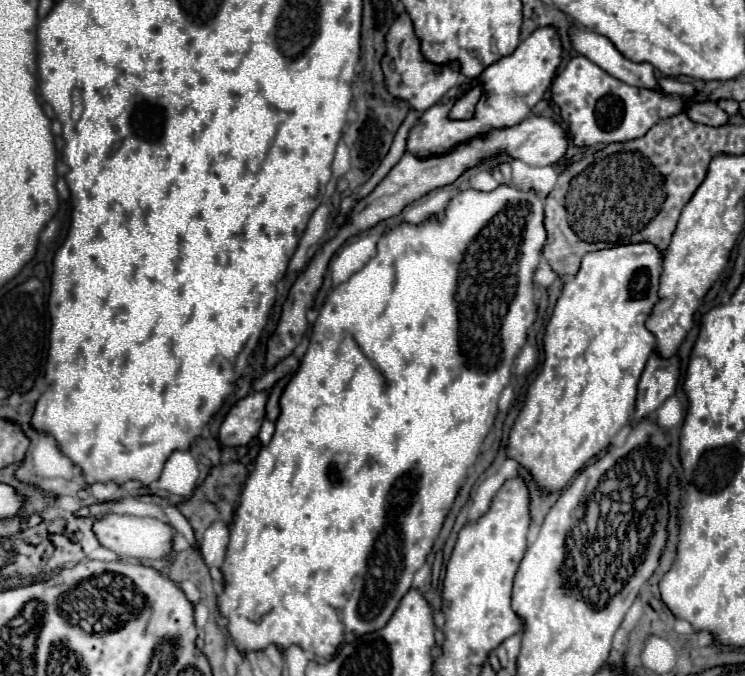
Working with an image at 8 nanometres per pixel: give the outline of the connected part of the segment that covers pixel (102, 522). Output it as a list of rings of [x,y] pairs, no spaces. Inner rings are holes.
[[[104,514],[102,518],[96,518],[96,524],[92,524],[92,532],[96,532],[96,540],[106,548],[112,550],[118,556],[132,556],[136,560],[160,560],[170,556],[174,546],[174,534],[172,526],[150,516],[132,516],[132,514]]]

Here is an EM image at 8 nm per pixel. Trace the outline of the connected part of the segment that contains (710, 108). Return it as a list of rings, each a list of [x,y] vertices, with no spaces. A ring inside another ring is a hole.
[[[690,102],[686,104],[684,108],[684,114],[692,120],[692,122],[698,122],[698,124],[706,124],[706,126],[722,126],[726,124],[728,120],[728,114],[718,108],[718,104],[714,102]]]

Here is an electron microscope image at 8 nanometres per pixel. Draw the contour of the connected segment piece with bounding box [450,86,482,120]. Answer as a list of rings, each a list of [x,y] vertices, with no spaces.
[[[480,86],[472,88],[470,92],[466,92],[466,94],[454,104],[454,108],[450,110],[450,118],[456,118],[456,120],[472,118],[472,114],[474,114],[474,106],[476,106],[476,102],[478,102],[480,96],[482,96],[482,88],[480,88]]]

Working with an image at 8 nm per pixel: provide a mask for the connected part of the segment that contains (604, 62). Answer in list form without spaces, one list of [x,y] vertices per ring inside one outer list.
[[[576,26],[570,28],[570,40],[572,46],[598,64],[602,70],[606,70],[610,76],[636,86],[636,88],[652,88],[654,92],[662,92],[656,80],[654,66],[648,62],[632,62],[626,56],[622,56],[616,46],[602,34],[596,34],[592,30],[580,30]]]

